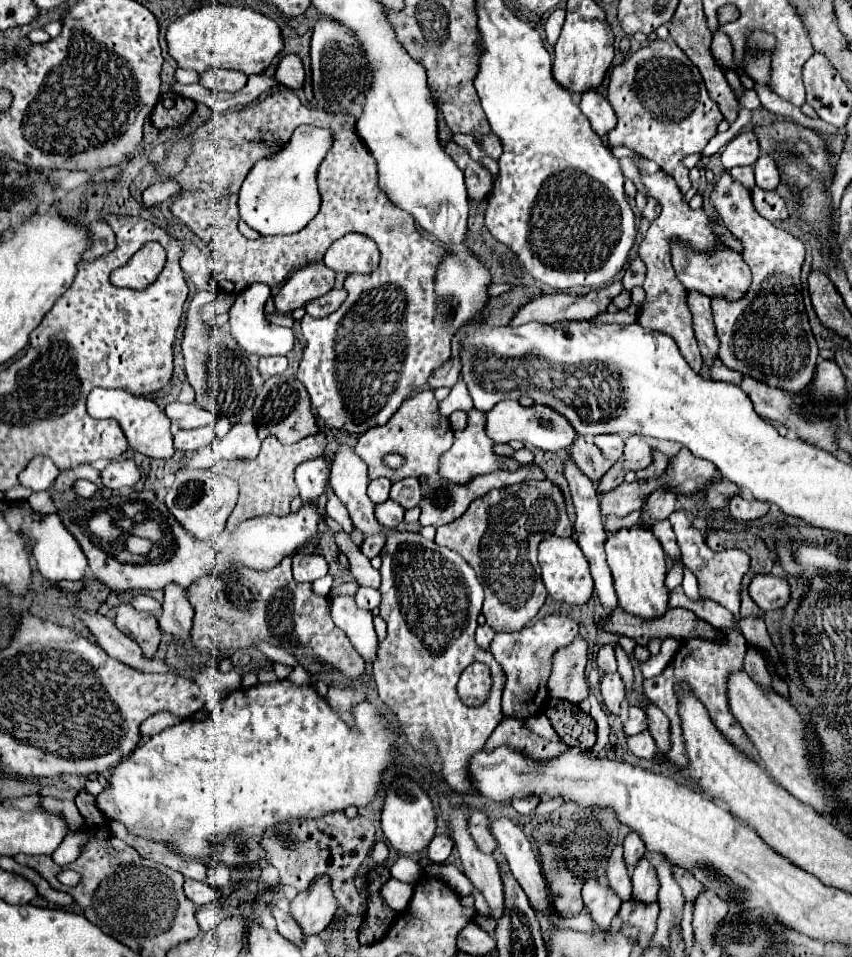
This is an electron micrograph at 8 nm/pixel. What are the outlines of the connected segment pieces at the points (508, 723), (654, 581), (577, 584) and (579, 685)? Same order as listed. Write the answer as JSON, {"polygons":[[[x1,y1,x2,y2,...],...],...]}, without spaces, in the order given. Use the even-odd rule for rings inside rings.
{"polygons":[[[504,719,486,741,488,751,500,745,512,745,514,749,520,749,522,753,536,759,552,759,568,749,568,745,564,743,552,743,538,737,536,733,526,729,518,719]],[[634,525,630,529,620,529,606,539,606,561,614,577,614,589,618,595,618,605,626,613,634,613,640,619,658,619,668,609,670,589,664,585,666,579,666,557,658,539,650,529]],[[550,537,550,539,542,541,540,549,538,549,538,561,542,567,542,581,552,599,556,599,560,603,568,603,568,605,578,605,578,607,590,601,592,591,594,591,594,581,590,577,588,561,574,539]],[[574,639,572,645,562,647,554,655,552,675,548,681,548,691,552,697,572,701,578,705,584,697,588,697,588,685,584,677,588,655,588,643,584,639]]]}

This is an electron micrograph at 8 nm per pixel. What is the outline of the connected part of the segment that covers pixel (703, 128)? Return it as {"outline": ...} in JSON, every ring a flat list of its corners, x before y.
{"outline":[[656,39,614,67,608,83,608,101,618,117,616,129,608,133,608,145,624,145,644,159,656,161,664,173,676,179,680,191,686,193,692,181,690,169,682,163,684,157,700,153,724,119,716,101,706,93,698,67,672,39]]}

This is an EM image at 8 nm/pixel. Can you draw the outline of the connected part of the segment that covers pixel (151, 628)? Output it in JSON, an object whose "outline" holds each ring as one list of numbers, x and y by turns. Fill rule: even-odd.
{"outline":[[122,603,118,605,118,615,114,623,124,635,132,637,142,647,146,657,152,657,156,653,162,631,152,613,136,611,130,603]]}

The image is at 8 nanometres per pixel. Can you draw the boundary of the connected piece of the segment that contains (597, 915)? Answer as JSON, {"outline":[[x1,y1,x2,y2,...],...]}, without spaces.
{"outline":[[588,879,584,883,582,897,584,897,584,907,588,909,596,927,600,931,608,931,614,915,620,909,620,903,622,903,620,897,616,897,616,893,612,893,612,889,600,883,598,879]]}

